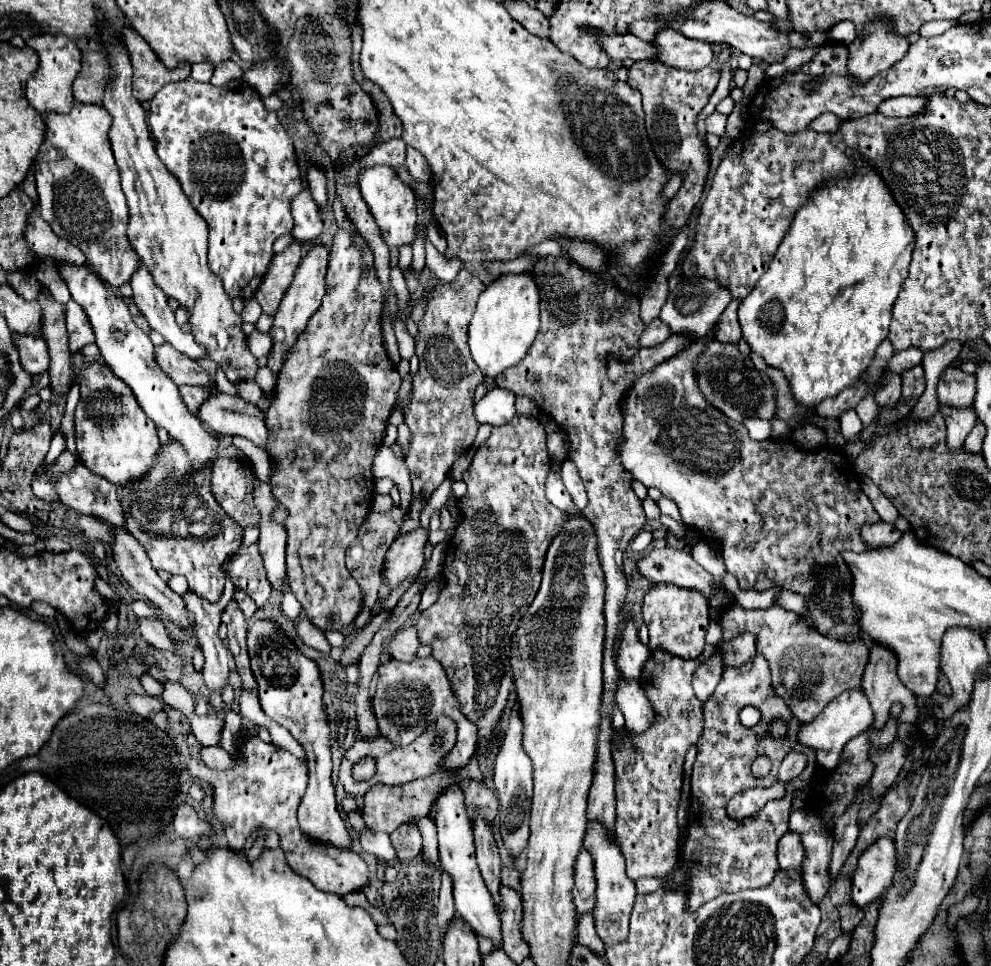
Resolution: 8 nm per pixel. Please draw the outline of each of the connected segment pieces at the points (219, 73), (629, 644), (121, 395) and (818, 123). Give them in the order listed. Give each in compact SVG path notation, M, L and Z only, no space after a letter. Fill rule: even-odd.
M223 60L223 62L215 64L215 72L213 72L211 82L215 86L225 86L227 82L231 82L235 78L241 78L241 76L243 76L243 70L233 60Z
M627 620L619 640L619 654L617 654L619 676L623 676L625 680L638 681L643 664L647 662L647 656L651 656L649 648L639 642L633 620Z
M75 352L71 360L75 380L79 380L81 388L81 400L75 410L77 450L81 462L97 476L111 480L115 486L141 478L149 472L151 460L161 446L155 424L139 408L131 388L113 376L111 370L101 368L101 362L85 362L83 352Z
M823 114L823 116L819 116L819 120L815 120L809 126L817 132L837 132L839 124L841 124L841 120L835 114Z

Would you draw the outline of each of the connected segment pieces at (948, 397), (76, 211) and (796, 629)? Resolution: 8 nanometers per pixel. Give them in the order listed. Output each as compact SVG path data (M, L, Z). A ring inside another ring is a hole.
M947 366L937 384L939 404L967 408L973 404L975 396L975 376L963 372L957 366Z
M75 102L71 112L59 116L57 112L49 112L45 118L45 140L37 158L33 160L35 166L35 180L37 180L37 194L39 194L39 212L45 222L51 224L53 232L73 246L77 246L91 270L107 280L109 286L119 288L129 282L135 268L139 268L141 260L137 252L131 248L127 240L127 222L129 222L129 208L119 184L119 168L113 158L111 142L109 142L109 128L111 116L105 108L97 104L83 104Z
M737 602L723 608L719 616L723 636L737 636L737 632L755 632L757 652L771 660L771 680L775 694L779 694L787 708L799 722L811 722L835 696L847 688L857 688L869 658L869 648L863 640L853 638L851 642L831 640L815 632L801 616L773 604L765 610L745 610Z

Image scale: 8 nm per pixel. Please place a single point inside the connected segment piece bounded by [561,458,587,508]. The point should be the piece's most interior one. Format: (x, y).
(571, 479)

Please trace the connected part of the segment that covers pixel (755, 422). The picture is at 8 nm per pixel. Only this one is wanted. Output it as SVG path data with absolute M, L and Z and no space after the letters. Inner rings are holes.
M747 418L743 424L747 426L749 436L751 436L753 440L765 440L765 438L771 436L771 424L765 422L765 420L759 420L759 418Z

